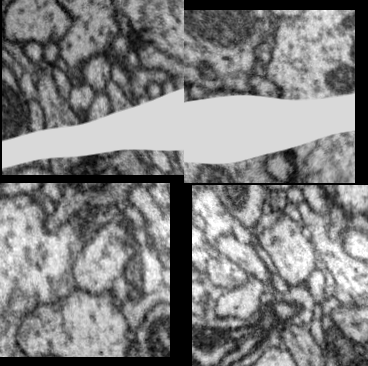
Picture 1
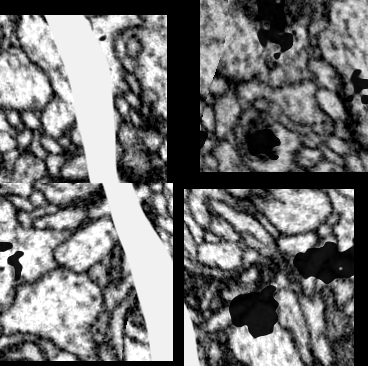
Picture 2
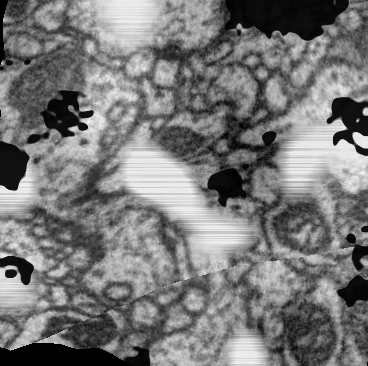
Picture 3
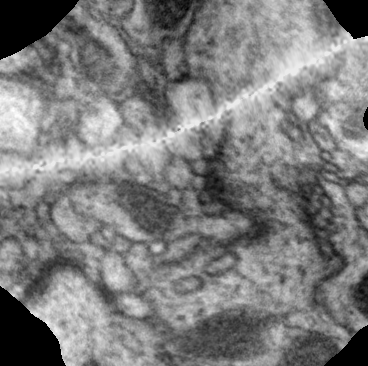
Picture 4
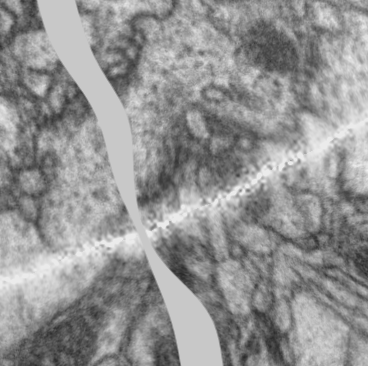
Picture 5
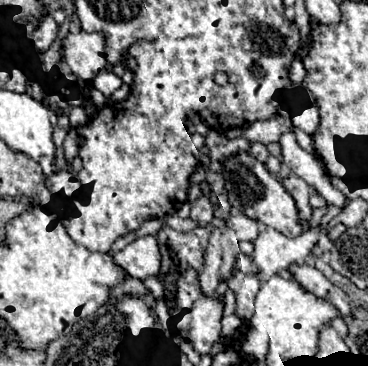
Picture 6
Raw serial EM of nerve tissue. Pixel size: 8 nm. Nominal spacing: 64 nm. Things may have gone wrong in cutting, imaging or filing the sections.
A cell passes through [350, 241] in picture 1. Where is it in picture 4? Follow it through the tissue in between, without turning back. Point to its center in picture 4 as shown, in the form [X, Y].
[5, 260]

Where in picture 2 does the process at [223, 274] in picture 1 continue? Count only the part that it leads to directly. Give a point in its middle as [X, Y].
[222, 228]

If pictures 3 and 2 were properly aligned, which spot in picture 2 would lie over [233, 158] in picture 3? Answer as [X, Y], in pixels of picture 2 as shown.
[230, 225]

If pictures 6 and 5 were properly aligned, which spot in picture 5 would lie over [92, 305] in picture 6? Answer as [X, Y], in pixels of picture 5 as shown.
[74, 296]

